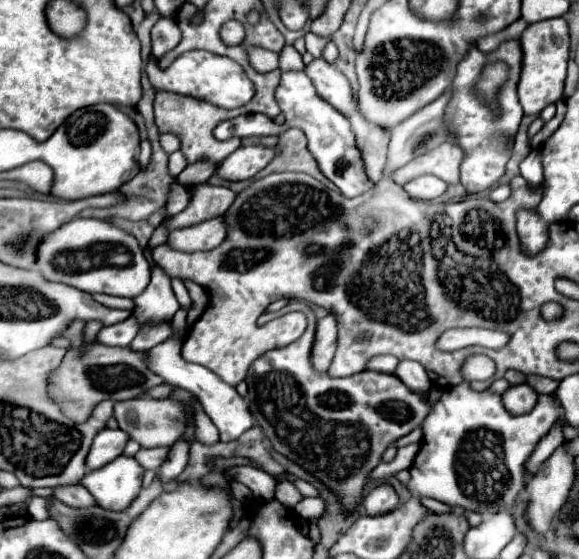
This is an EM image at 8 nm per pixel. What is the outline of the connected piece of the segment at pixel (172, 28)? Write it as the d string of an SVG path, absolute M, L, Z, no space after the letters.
M160 19L152 29L152 55L160 59L168 51L172 51L180 41L180 29L174 19Z

